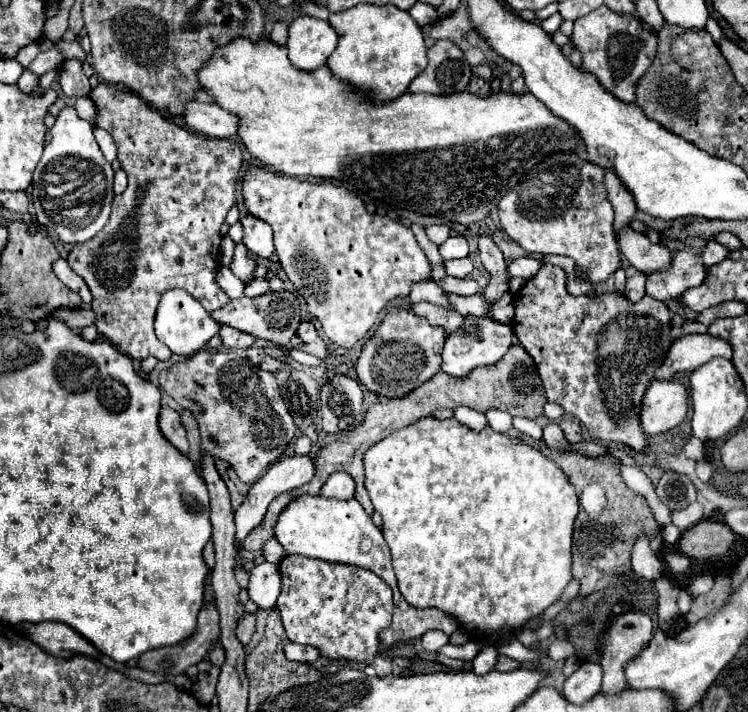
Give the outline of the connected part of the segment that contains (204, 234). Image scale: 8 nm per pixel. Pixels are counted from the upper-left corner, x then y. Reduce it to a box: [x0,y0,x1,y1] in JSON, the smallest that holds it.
[67,82,241,362]

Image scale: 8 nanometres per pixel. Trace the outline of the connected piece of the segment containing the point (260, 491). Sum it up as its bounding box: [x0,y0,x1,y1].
[235,456,315,548]

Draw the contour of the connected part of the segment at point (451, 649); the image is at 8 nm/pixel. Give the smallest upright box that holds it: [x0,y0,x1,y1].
[439,640,481,662]

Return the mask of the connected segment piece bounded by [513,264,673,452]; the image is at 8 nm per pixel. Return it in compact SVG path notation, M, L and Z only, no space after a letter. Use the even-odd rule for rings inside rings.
M545 264L541 270L525 282L525 286L515 296L515 318L513 330L521 346L535 360L543 390L549 402L559 404L567 414L575 416L585 424L593 438L607 438L611 442L621 442L633 450L645 450L647 440L641 434L639 410L641 394L647 390L655 374L655 358L665 358L673 338L671 338L671 312L669 308L643 296L641 302L629 302L621 294L605 294L597 298L571 296L565 288L565 272L557 266Z

